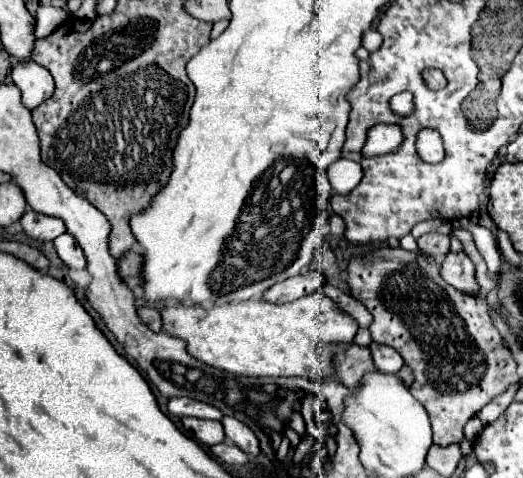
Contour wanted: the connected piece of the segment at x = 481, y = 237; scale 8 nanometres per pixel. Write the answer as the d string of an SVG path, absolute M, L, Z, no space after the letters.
M466 218L466 220L454 220L452 224L454 224L454 226L462 226L462 228L466 228L466 230L472 232L478 250L480 250L480 254L484 256L484 260L486 260L486 264L488 264L490 276L492 276L494 280L498 280L502 260L500 260L500 252L498 252L498 246L496 246L496 238L494 238L494 234L492 234L490 230L478 226L476 222L470 222L468 218Z

